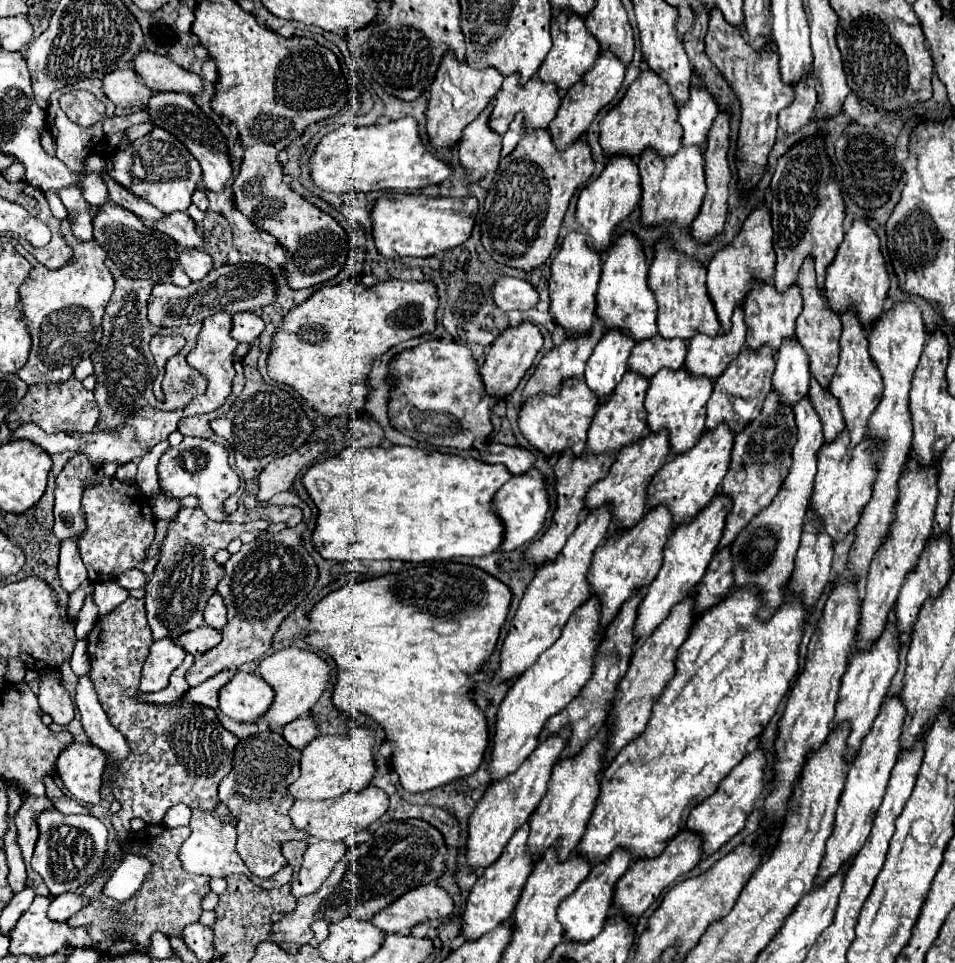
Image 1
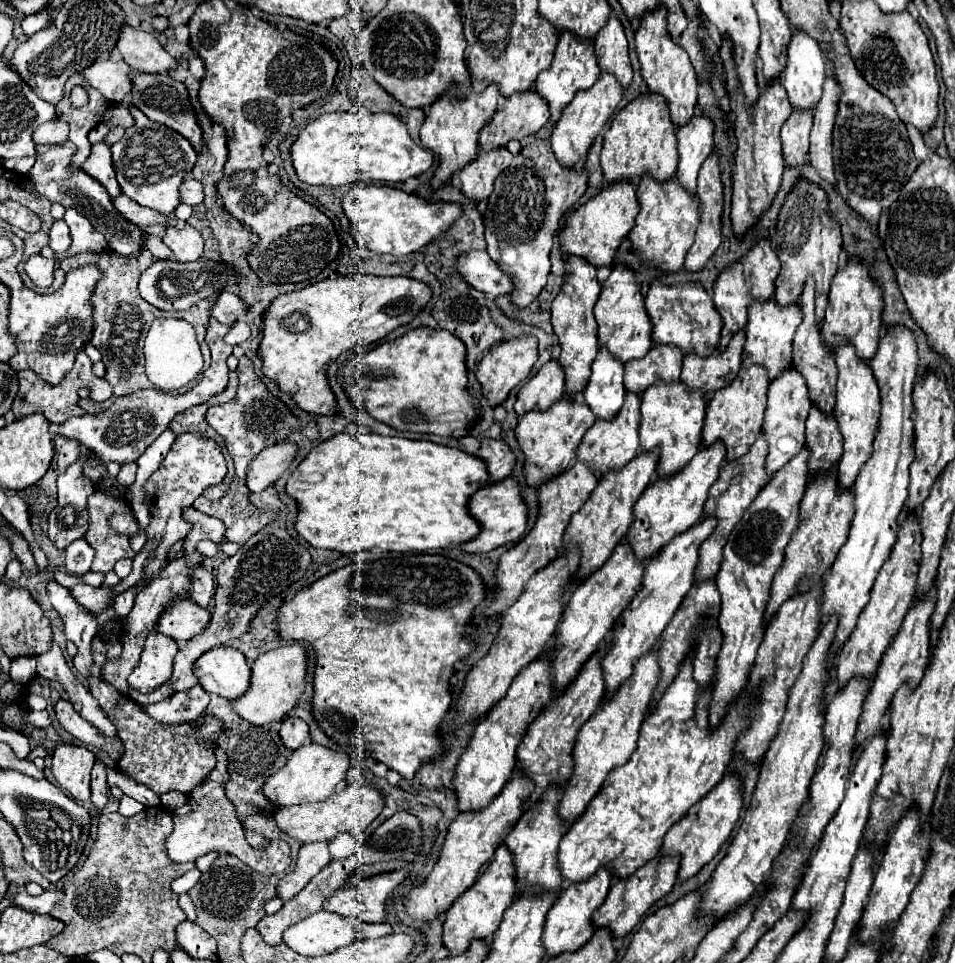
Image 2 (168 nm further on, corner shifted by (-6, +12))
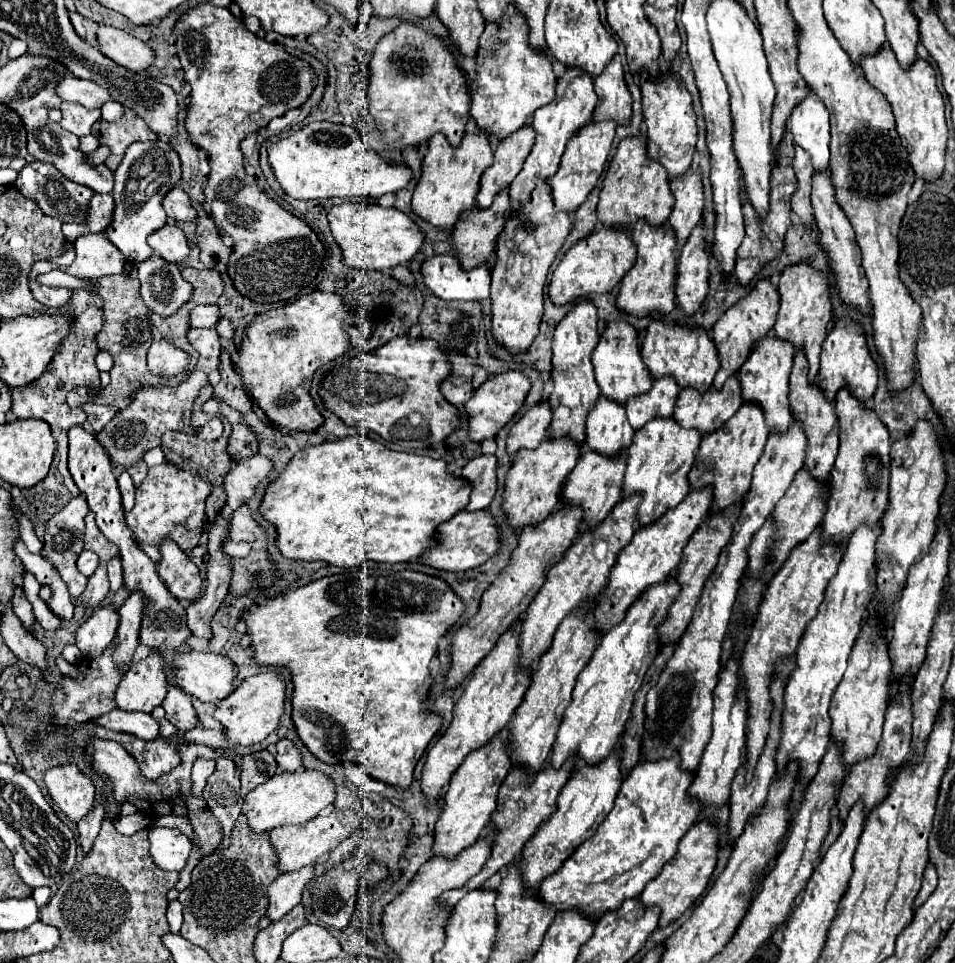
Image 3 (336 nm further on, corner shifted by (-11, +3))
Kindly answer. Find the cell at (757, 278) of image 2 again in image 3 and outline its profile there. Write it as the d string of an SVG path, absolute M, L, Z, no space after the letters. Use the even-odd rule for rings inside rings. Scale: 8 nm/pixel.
M764 279L764 281L758 281L758 285L746 297L742 297L734 307L730 307L720 317L720 321L712 329L712 341L716 343L718 359L720 359L720 369L718 369L718 373L714 377L714 385L712 385L714 389L722 389L726 379L738 373L738 369L744 365L744 361L748 359L754 345L772 331L776 313L778 313L778 291L772 287L772 283L768 279Z

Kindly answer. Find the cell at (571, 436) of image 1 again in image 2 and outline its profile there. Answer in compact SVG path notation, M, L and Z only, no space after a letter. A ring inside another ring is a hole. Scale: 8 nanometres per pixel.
M565 394L561 400L557 400L551 408L539 412L527 412L527 416L519 418L519 426L515 428L515 436L521 444L521 450L525 454L525 478L527 484L539 484L547 482L549 478L561 474L567 470L577 456L577 448L581 444L583 434L595 424L595 414L583 400L571 398Z

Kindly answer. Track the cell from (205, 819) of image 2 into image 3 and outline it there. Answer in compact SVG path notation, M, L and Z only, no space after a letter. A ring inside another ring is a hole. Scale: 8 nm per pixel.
M150 825L148 841L150 841L150 855L156 867L166 871L184 869L192 849L192 843L186 835L182 835L178 829Z

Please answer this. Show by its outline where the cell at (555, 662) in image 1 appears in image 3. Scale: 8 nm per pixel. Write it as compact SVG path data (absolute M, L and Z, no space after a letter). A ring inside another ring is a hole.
M502 731L486 747L480 747L474 753L470 753L464 759L464 763L458 767L458 771L452 775L450 787L444 795L442 813L434 827L432 855L452 859L460 851L464 851L464 847L474 845L476 839L480 839L492 811L496 809L498 789L510 771L510 757L506 753L506 747L508 747L508 737L506 731Z

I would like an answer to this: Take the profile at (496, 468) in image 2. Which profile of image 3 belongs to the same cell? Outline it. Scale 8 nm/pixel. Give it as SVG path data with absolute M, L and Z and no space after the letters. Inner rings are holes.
M480 455L462 469L462 479L472 485L466 511L486 509L496 493L496 457Z

